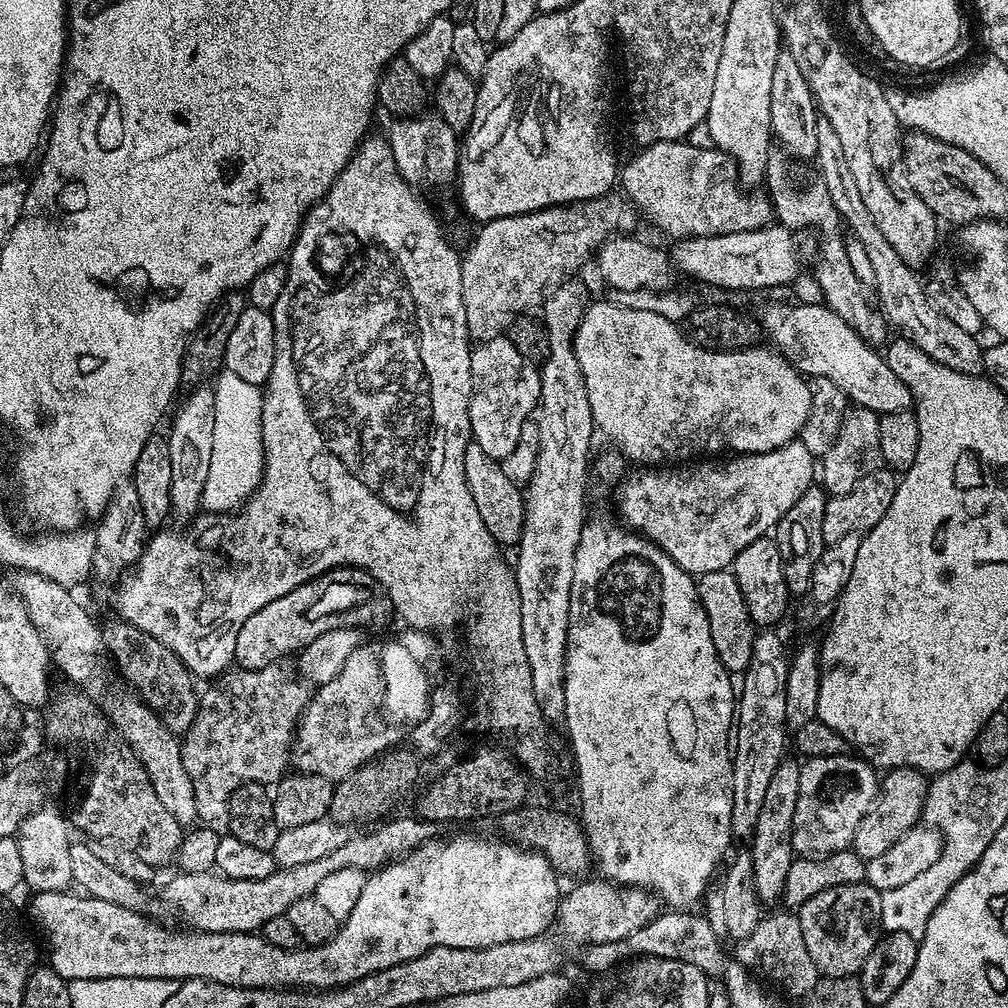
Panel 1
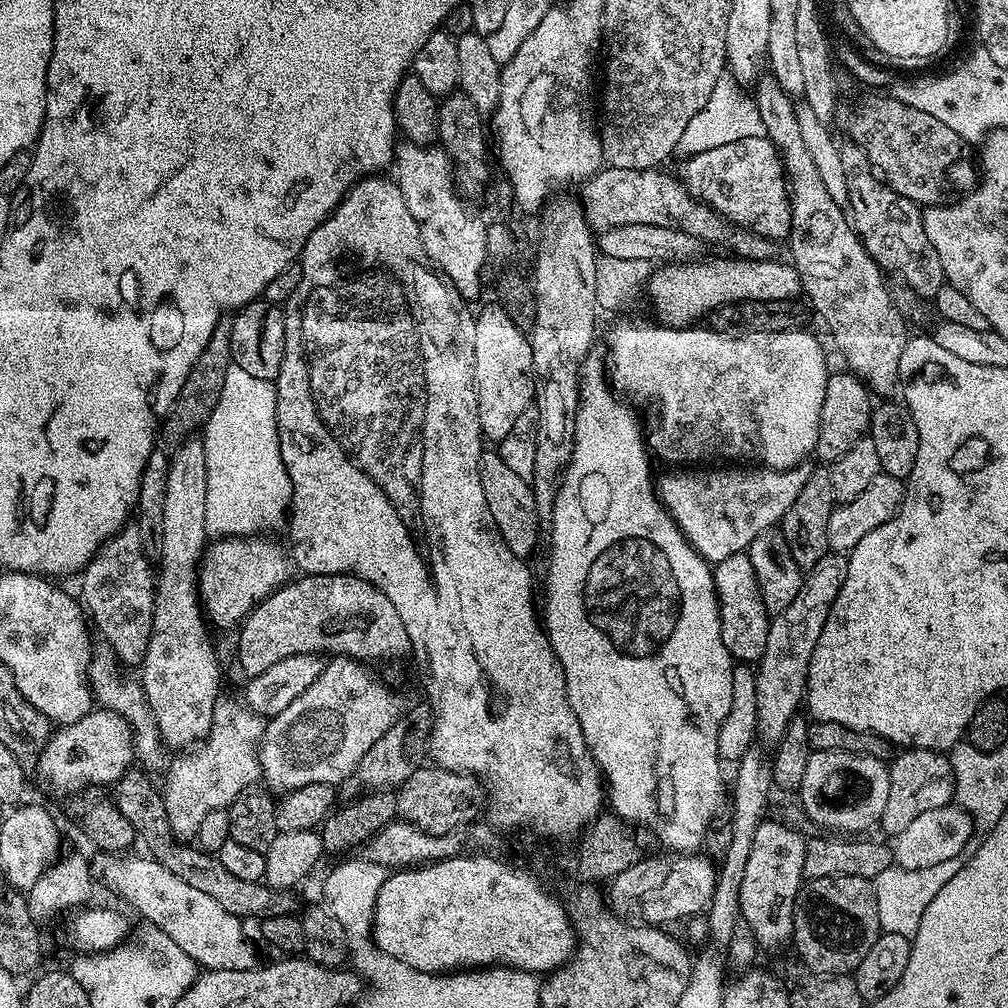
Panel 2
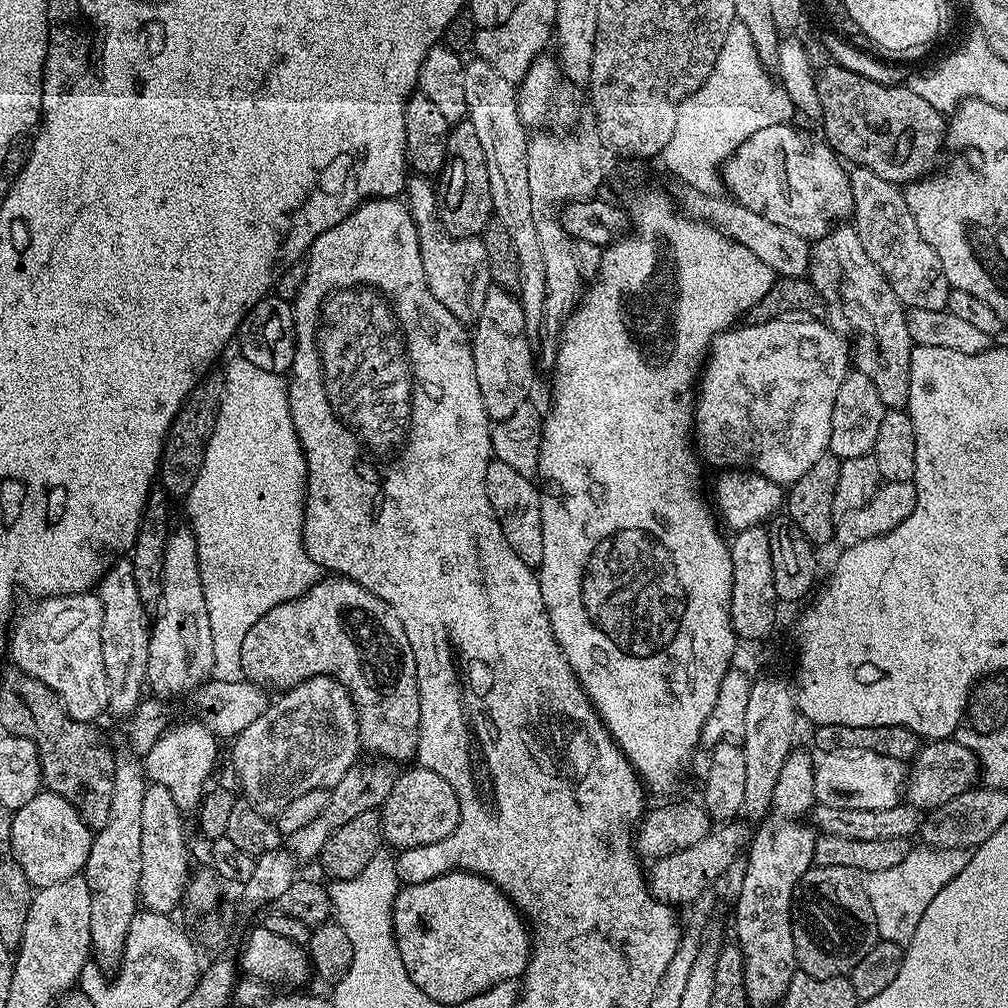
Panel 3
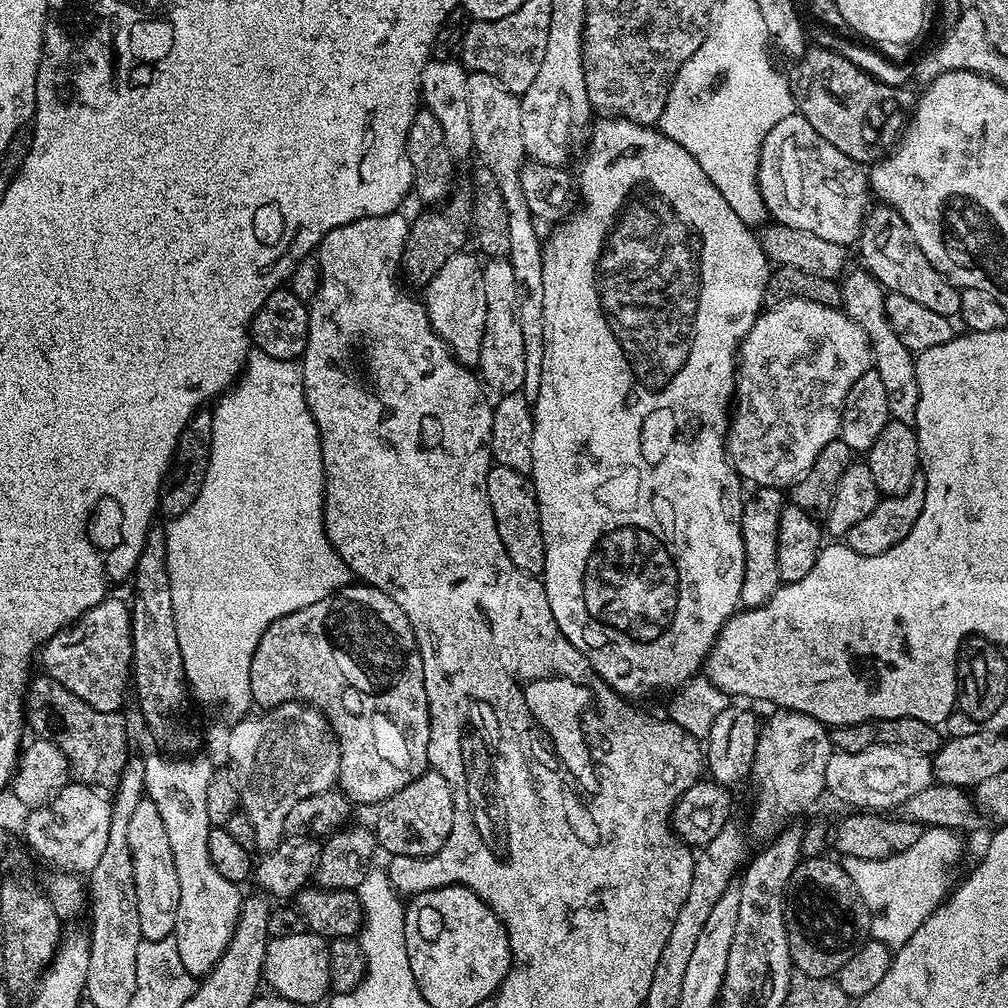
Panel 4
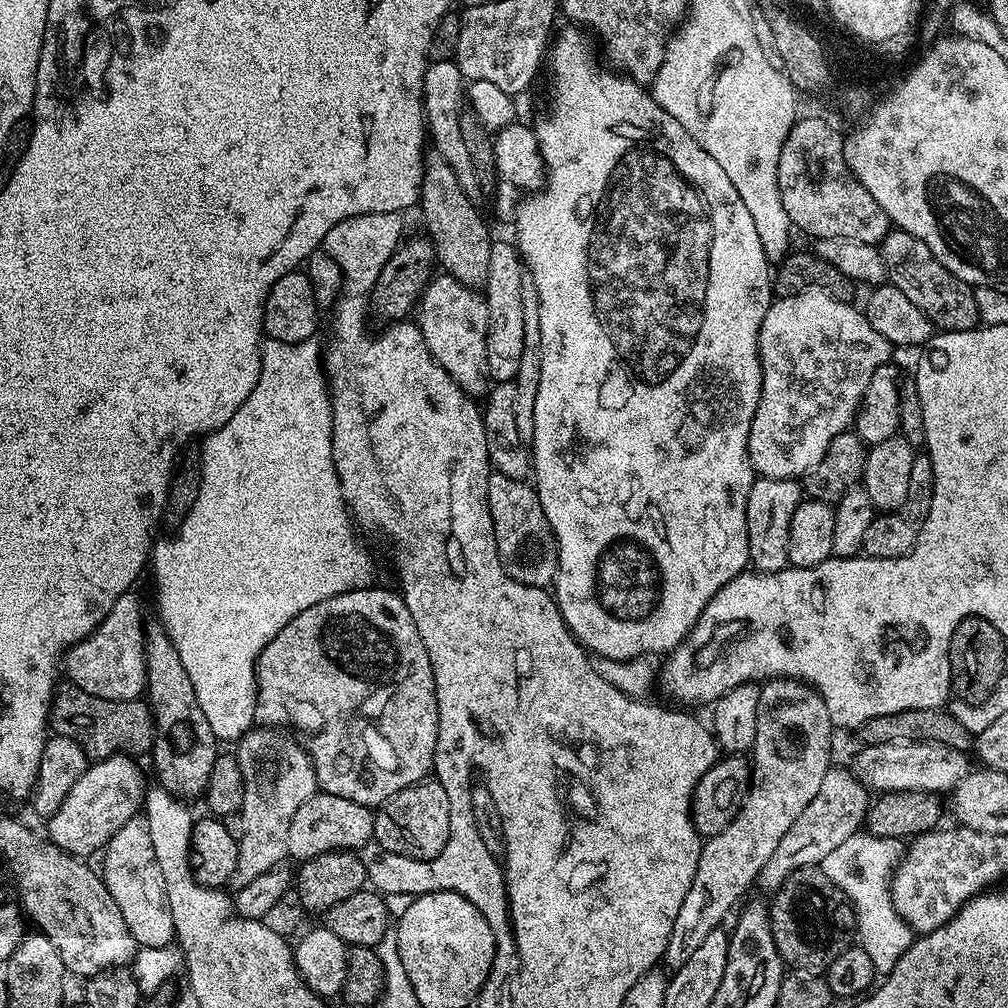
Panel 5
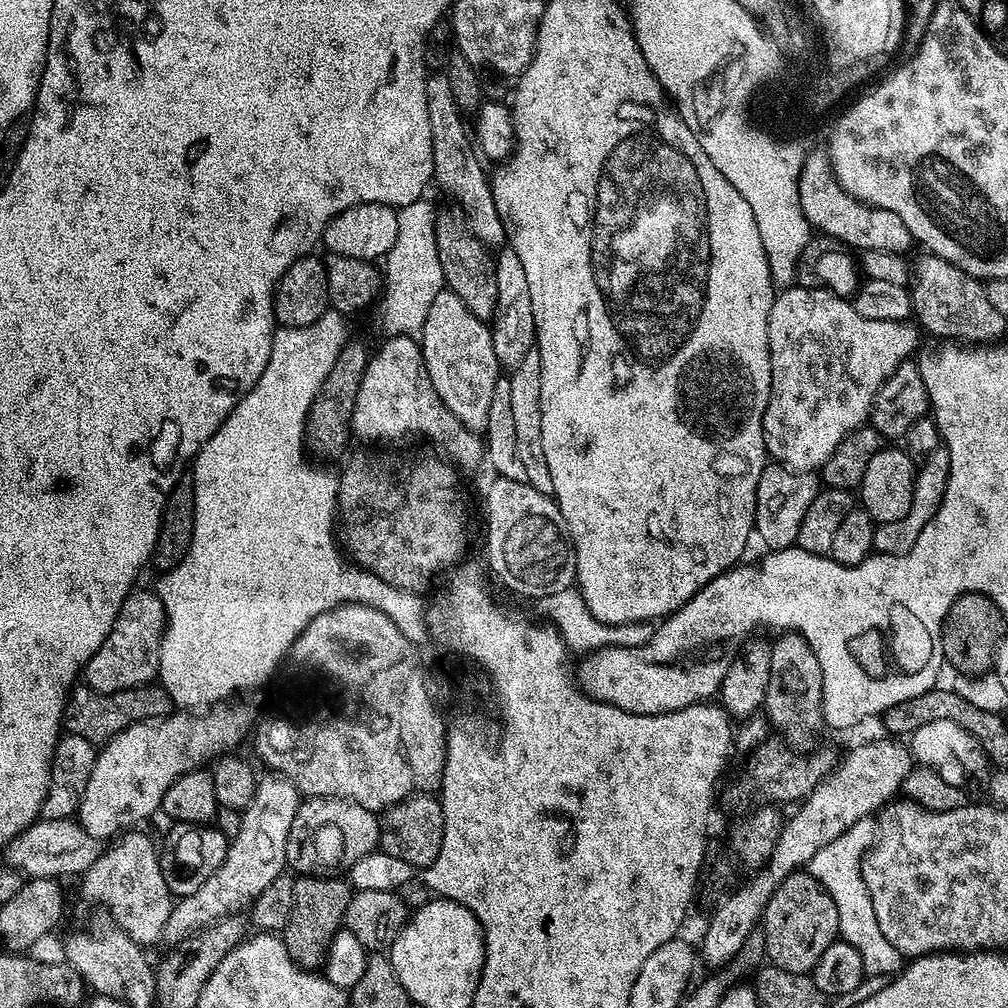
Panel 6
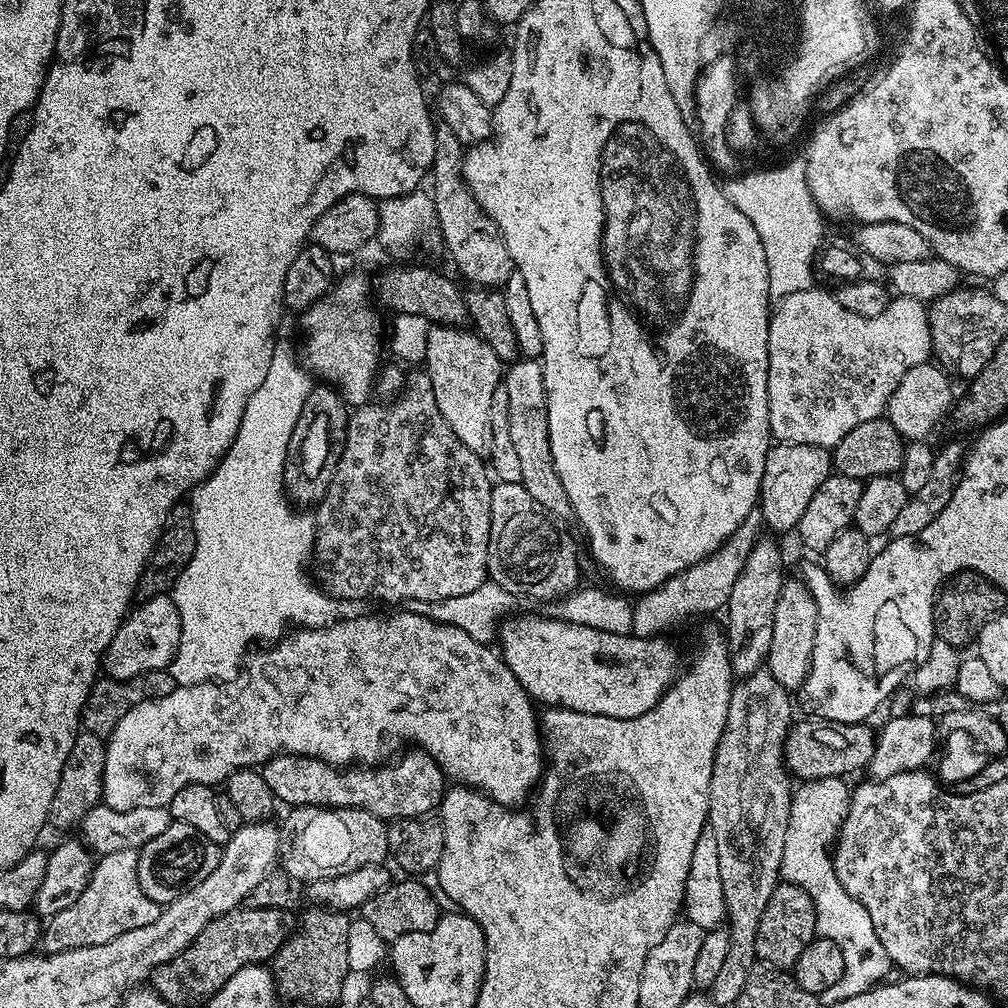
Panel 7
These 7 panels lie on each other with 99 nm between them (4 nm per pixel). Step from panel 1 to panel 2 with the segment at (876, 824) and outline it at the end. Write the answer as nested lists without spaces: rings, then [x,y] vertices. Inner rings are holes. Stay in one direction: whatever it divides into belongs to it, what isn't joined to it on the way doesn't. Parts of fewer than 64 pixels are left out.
[[[909,748],[899,754],[901,756],[897,755],[888,769],[890,795],[886,798],[886,810],[882,810],[878,821],[878,828],[881,828],[888,838],[894,838],[899,832],[906,830],[906,826],[910,826],[910,822],[914,822],[918,814],[926,814],[926,810],[938,810],[953,803],[956,796],[952,761],[945,753],[925,748]]]

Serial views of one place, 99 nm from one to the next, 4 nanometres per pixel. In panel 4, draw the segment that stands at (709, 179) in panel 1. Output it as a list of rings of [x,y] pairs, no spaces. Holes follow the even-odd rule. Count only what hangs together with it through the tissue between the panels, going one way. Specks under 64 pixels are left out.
[[[799,114],[782,118],[760,147],[760,169],[756,175],[760,184],[760,193],[768,208],[768,215],[775,223],[785,224],[794,230],[806,230],[810,234],[818,234],[818,238],[826,238],[826,242],[838,242],[852,246],[859,241],[860,229],[864,226],[864,217],[870,211],[870,176],[861,165],[857,164],[838,146],[826,142],[810,122]]]

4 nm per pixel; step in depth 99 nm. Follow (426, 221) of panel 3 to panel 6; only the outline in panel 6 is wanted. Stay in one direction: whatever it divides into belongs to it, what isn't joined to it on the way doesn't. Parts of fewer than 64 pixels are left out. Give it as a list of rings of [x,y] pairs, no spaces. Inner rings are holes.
[[[445,290],[434,298],[430,314],[421,330],[418,343],[424,355],[424,365],[430,374],[430,382],[442,398],[442,402],[466,426],[466,430],[477,434],[488,431],[490,422],[490,398],[494,386],[502,374],[498,358],[494,354],[492,329],[466,308],[461,298]]]

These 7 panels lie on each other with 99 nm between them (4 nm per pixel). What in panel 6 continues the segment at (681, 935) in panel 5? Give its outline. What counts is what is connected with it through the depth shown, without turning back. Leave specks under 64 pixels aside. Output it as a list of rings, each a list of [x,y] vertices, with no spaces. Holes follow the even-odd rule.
[[[784,634],[777,640],[780,641],[771,645],[770,686],[764,699],[762,712],[769,725],[778,733],[780,739],[787,742],[791,748],[795,748],[797,753],[807,754],[817,747],[816,735],[819,734],[820,728],[823,729],[825,727],[822,666],[818,666],[818,658],[803,636],[799,634]]]

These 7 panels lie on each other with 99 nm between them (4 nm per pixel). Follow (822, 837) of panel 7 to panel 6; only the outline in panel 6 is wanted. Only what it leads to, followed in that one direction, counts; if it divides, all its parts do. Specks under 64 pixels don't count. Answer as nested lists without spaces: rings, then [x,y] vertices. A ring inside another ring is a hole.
[[[860,823],[855,824],[850,831],[834,838],[834,842],[822,846],[822,850],[818,850],[818,854],[808,860],[806,870],[828,891],[830,898],[834,898],[838,906],[840,936],[850,946],[854,946],[854,950],[858,950],[865,973],[869,977],[888,978],[901,971],[902,957],[898,950],[894,950],[894,946],[890,946],[890,942],[886,942],[886,934],[882,934],[882,929],[878,926],[878,918],[874,914],[874,906],[862,878],[860,861],[871,847],[868,843],[868,832],[860,836]]]

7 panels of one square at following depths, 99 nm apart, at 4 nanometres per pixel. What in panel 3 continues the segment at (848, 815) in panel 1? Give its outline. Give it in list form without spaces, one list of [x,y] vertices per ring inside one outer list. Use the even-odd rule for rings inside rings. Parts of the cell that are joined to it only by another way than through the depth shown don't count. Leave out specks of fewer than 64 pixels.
[[[825,752],[814,764],[814,794],[826,806],[846,810],[886,810],[901,803],[906,764],[873,752]]]

